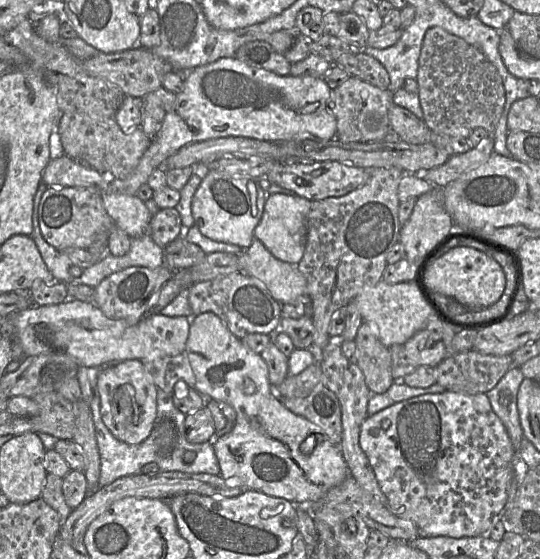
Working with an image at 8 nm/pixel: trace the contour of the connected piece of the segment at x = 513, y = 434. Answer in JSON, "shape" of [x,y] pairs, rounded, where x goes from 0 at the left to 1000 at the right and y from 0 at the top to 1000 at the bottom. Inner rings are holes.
{"shape":[[[944,658],[922,687],[900,701],[909,728],[935,762],[959,816],[970,778],[957,728],[957,707],[970,676],[961,658]]]}

